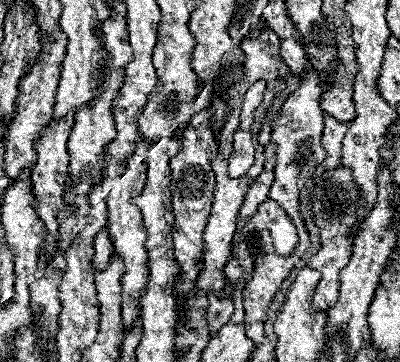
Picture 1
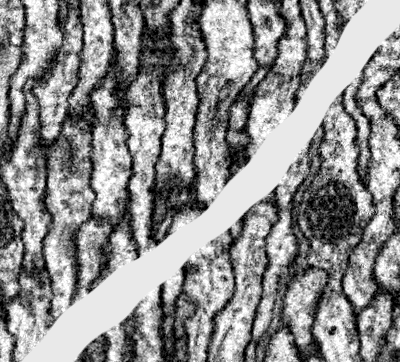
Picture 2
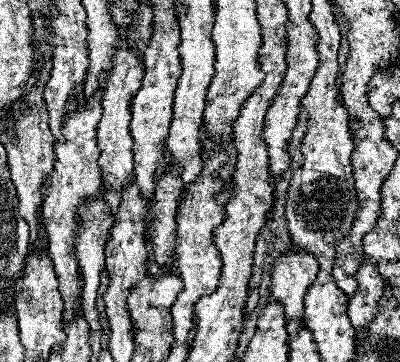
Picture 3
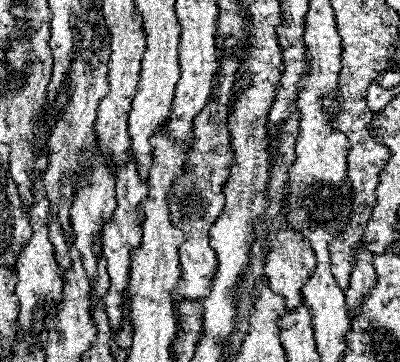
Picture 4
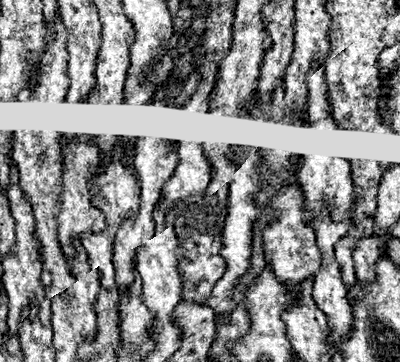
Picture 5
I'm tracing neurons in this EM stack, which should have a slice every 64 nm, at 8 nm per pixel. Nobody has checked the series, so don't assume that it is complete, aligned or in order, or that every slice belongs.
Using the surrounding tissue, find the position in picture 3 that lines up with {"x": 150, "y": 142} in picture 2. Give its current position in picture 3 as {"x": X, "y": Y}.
{"x": 157, "y": 148}

